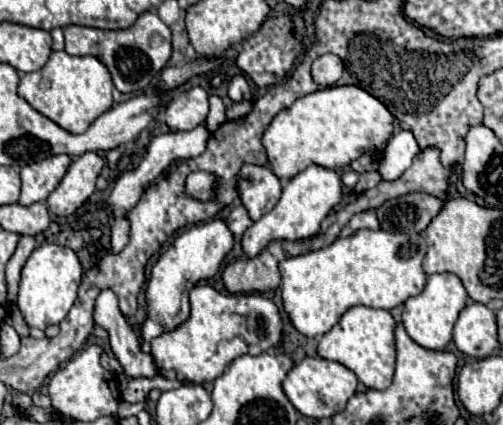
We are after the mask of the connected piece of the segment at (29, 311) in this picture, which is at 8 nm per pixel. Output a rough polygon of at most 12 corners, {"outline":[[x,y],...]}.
{"outline":[[36,247],[18,309],[30,327],[62,323],[78,297],[72,249]]}

